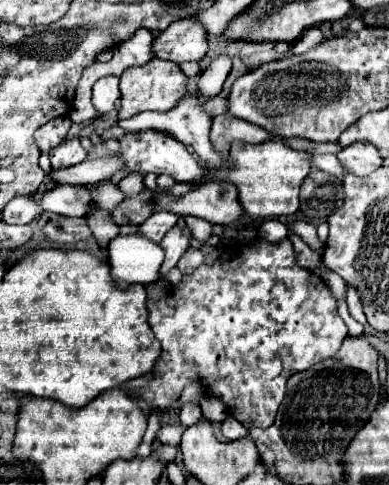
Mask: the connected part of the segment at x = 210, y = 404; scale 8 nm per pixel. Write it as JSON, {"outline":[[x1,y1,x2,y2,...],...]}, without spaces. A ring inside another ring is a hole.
{"outline":[[208,395,202,397,200,407,202,407,204,419,208,419,208,421,212,421,212,423,222,423,222,419,228,415,226,405,220,403,220,401,214,399,214,397,208,397]]}

